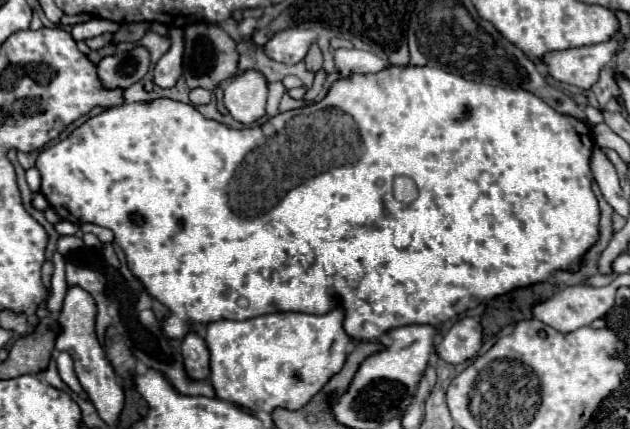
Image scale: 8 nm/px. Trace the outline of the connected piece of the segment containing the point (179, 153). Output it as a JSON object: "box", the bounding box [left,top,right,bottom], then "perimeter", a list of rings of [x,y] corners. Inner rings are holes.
{"box":[35,66,599,342],"perimeter":[[[389,66],[375,74],[351,74],[347,78],[339,78],[331,84],[327,96],[321,102],[313,102],[299,110],[279,112],[263,126],[241,128],[241,130],[231,130],[221,122],[209,120],[203,114],[199,114],[191,104],[183,104],[171,98],[121,104],[105,110],[99,116],[89,118],[69,138],[57,142],[55,146],[45,148],[37,156],[35,168],[41,174],[43,196],[49,200],[51,208],[63,220],[75,224],[95,222],[99,226],[107,226],[113,230],[115,242],[125,252],[127,266],[133,272],[133,276],[141,280],[141,284],[153,298],[157,298],[161,304],[169,308],[169,316],[165,316],[161,322],[169,338],[183,340],[191,332],[193,324],[209,324],[221,318],[247,320],[261,314],[287,312],[287,310],[307,312],[307,314],[327,314],[339,304],[345,310],[343,328],[347,336],[357,342],[369,342],[381,338],[385,332],[393,328],[407,324],[439,326],[445,320],[476,307],[484,299],[501,296],[519,286],[545,282],[553,270],[577,268],[581,256],[599,238],[599,206],[591,190],[593,176],[589,170],[591,148],[593,148],[593,132],[583,122],[571,116],[557,114],[551,106],[545,106],[545,102],[541,102],[537,96],[525,94],[525,90],[501,90],[483,86],[479,82],[465,82],[461,76],[429,66],[405,66],[405,68]],[[467,106],[471,106],[471,116],[463,122],[457,122],[457,116],[461,116]],[[305,158],[333,158],[337,170],[321,170],[321,174],[305,178],[305,162],[303,162]],[[397,174],[413,178],[415,184],[419,186],[419,196],[413,204],[395,202],[391,186]],[[131,212],[141,214],[145,222],[141,226],[131,224],[129,222]]]}

